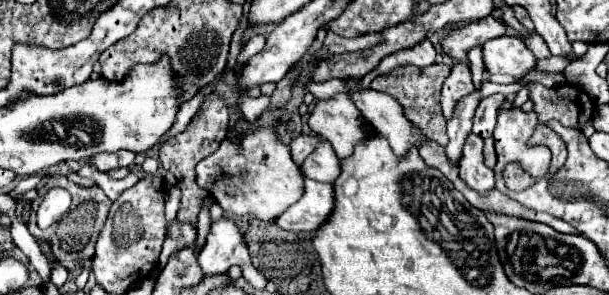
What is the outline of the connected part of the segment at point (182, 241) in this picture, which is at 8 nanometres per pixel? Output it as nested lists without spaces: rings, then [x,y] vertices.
[[[173,222],[171,232],[165,238],[165,244],[163,244],[163,252],[161,252],[161,260],[159,262],[165,266],[171,254],[175,254],[177,250],[181,250],[183,246],[189,246],[191,242],[195,242],[195,238],[197,238],[197,230],[191,224]]]

